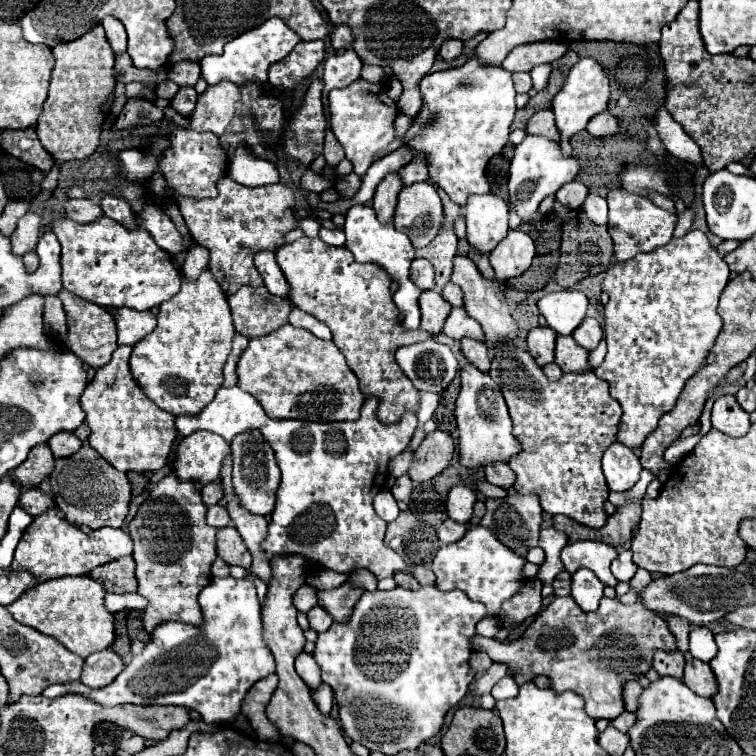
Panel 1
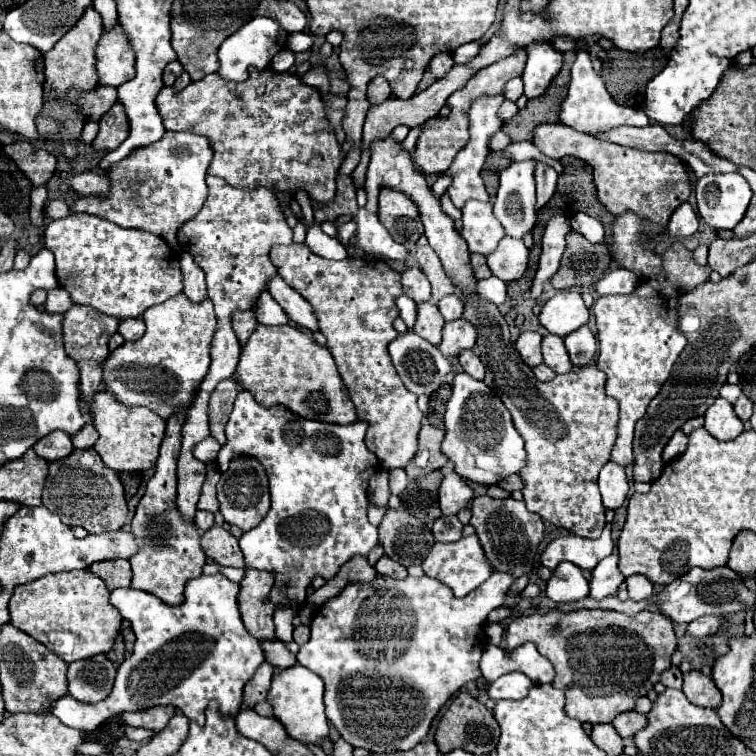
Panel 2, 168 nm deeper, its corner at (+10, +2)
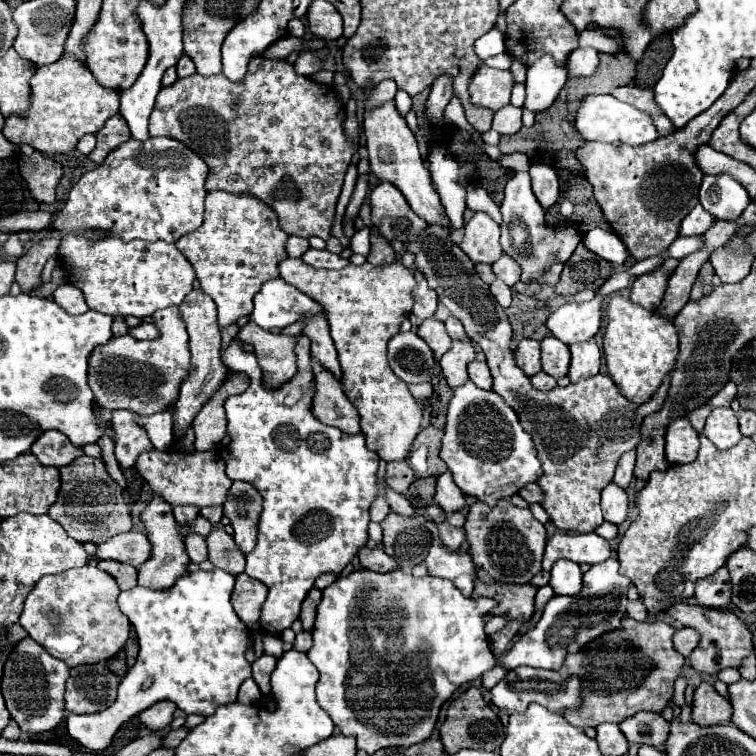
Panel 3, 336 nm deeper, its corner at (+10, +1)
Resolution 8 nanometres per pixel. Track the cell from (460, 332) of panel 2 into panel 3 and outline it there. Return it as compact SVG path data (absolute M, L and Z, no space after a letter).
M452 341L450 351L440 359L440 367L444 371L446 383L456 389L468 381L468 363L474 361L474 347L468 341Z

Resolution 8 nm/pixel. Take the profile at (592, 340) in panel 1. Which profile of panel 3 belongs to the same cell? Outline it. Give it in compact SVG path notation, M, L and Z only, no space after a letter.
M594 339L574 343L570 345L570 351L572 351L572 361L570 361L570 371L568 371L570 383L578 383L580 379L598 375L602 355Z

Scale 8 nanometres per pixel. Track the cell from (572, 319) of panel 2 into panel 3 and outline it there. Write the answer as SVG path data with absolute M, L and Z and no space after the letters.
M614 273L606 281L606 285L594 295L592 301L562 305L546 321L550 333L554 337L558 337L566 345L592 339L600 331L602 303L606 301L606 297L610 293L614 293L616 289L626 287L626 283L628 283L628 275L626 273Z

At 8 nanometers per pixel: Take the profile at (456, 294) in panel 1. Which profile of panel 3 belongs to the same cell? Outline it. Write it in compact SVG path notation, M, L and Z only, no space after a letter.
M450 317L450 319L446 321L446 331L448 331L448 335L450 335L452 339L468 339L462 323L460 323L456 317Z

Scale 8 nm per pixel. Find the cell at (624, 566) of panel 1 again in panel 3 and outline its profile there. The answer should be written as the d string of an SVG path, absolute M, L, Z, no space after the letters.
M606 559L600 565L592 565L586 571L582 591L574 597L554 595L534 625L532 631L522 635L514 647L498 657L498 663L506 669L516 669L520 665L530 665L536 669L562 669L566 653L578 653L588 643L604 635L604 631L622 629L622 619L626 615L630 579L618 573L618 559Z

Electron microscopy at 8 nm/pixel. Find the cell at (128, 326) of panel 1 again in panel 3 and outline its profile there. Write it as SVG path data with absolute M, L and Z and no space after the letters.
M142 323L134 329L130 329L130 335L134 339L158 339L158 327L154 323Z

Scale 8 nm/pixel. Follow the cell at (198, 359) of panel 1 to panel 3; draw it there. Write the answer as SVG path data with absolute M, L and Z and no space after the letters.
M166 307L154 313L154 323L160 329L160 337L156 341L136 341L132 335L112 337L104 345L96 345L88 357L88 385L94 391L96 403L106 409L126 409L140 415L152 415L158 411L166 411L178 399L180 385L190 371L190 349L188 349L188 333L186 325L178 315L178 307Z

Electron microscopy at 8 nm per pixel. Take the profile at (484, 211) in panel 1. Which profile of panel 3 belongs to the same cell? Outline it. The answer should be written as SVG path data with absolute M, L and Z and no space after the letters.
M474 213L474 217L464 225L464 239L460 247L474 263L498 261L502 255L498 223L486 213Z

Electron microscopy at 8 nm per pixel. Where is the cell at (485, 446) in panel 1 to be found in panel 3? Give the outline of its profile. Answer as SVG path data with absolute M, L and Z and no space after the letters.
M472 381L454 389L440 457L452 471L460 491L488 505L518 495L522 487L542 477L542 463L536 457L532 437L522 429L516 411L512 411L498 393L478 389Z

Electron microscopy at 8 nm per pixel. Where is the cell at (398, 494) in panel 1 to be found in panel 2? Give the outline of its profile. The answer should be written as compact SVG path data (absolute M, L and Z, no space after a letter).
M390 470L390 492L394 496L400 496L406 486L408 486L406 472L404 470Z

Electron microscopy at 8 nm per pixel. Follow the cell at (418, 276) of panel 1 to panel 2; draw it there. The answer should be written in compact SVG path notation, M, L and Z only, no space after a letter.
M418 266L402 272L402 288L414 302L424 302L430 298L430 282Z

